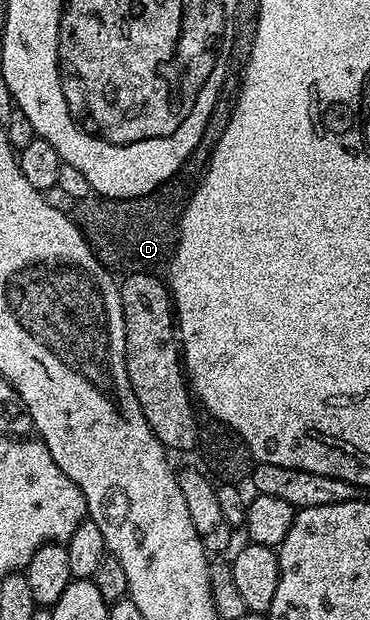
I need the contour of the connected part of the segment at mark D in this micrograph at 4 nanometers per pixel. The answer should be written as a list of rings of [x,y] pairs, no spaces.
[[[227,127],[213,142],[213,148],[207,156],[193,154],[184,162],[174,176],[171,176],[148,196],[134,196],[132,200],[114,200],[108,196],[90,195],[86,200],[78,201],[78,224],[87,224],[88,235],[94,240],[95,248],[101,250],[108,265],[124,268],[124,273],[132,280],[154,280],[163,289],[167,302],[167,316],[176,326],[181,323],[179,316],[179,296],[175,296],[175,260],[179,256],[179,248],[183,248],[183,220],[187,220],[187,212],[191,212],[191,204],[195,204],[195,196],[203,192],[203,184],[207,184],[207,176],[211,176],[211,168],[215,168],[215,155],[219,152],[219,144],[229,138],[231,129]]]

